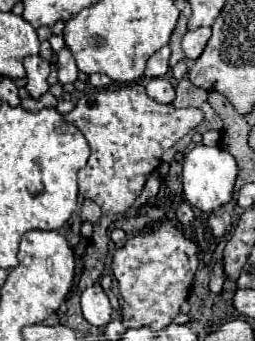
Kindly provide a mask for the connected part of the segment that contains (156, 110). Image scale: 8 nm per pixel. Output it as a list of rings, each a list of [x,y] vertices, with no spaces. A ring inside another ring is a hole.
[[[131,83],[121,89],[113,89],[113,91],[105,89],[105,91],[93,91],[83,95],[75,105],[75,109],[65,115],[65,119],[85,135],[91,147],[91,157],[87,165],[79,171],[79,193],[85,199],[95,201],[105,215],[117,215],[127,211],[135,203],[135,199],[145,187],[147,177],[159,167],[163,153],[169,147],[173,147],[181,137],[185,137],[193,127],[197,127],[203,121],[203,113],[193,107],[175,109],[173,105],[161,105],[145,93],[143,85]]]

